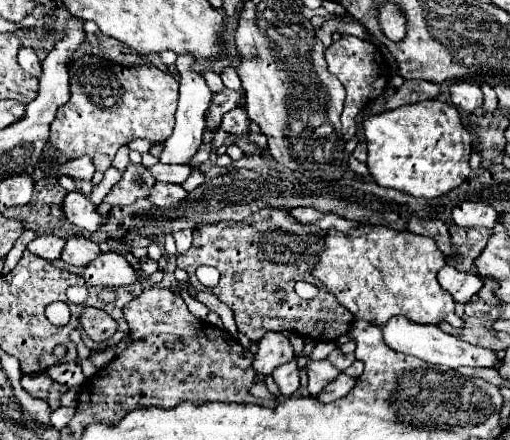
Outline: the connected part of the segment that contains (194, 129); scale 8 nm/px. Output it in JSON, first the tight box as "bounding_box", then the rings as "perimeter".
{"bounding_box":[159,54,211,164],"perimeter":[[[181,54],[175,60],[175,66],[177,66],[179,76],[181,76],[175,128],[173,128],[173,134],[163,142],[163,152],[159,154],[161,164],[189,164],[191,162],[197,148],[201,146],[201,136],[205,130],[205,110],[209,108],[209,102],[211,102],[211,92],[205,84],[205,78],[191,70],[193,58],[189,58],[187,54]]]}

